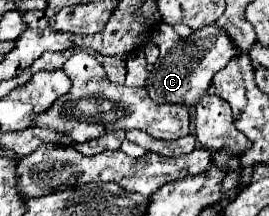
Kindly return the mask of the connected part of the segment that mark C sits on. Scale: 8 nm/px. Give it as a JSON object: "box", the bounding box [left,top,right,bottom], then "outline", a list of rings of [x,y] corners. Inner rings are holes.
{"box":[145,23,241,105],"outline":[[[159,23],[153,33],[153,43],[159,45],[161,55],[151,75],[147,77],[145,85],[147,85],[149,97],[159,103],[183,103],[183,105],[197,103],[207,93],[213,75],[241,53],[235,47],[233,39],[217,25],[209,25],[199,31],[193,31],[193,35],[187,39],[175,37],[173,41],[173,27]]]}

